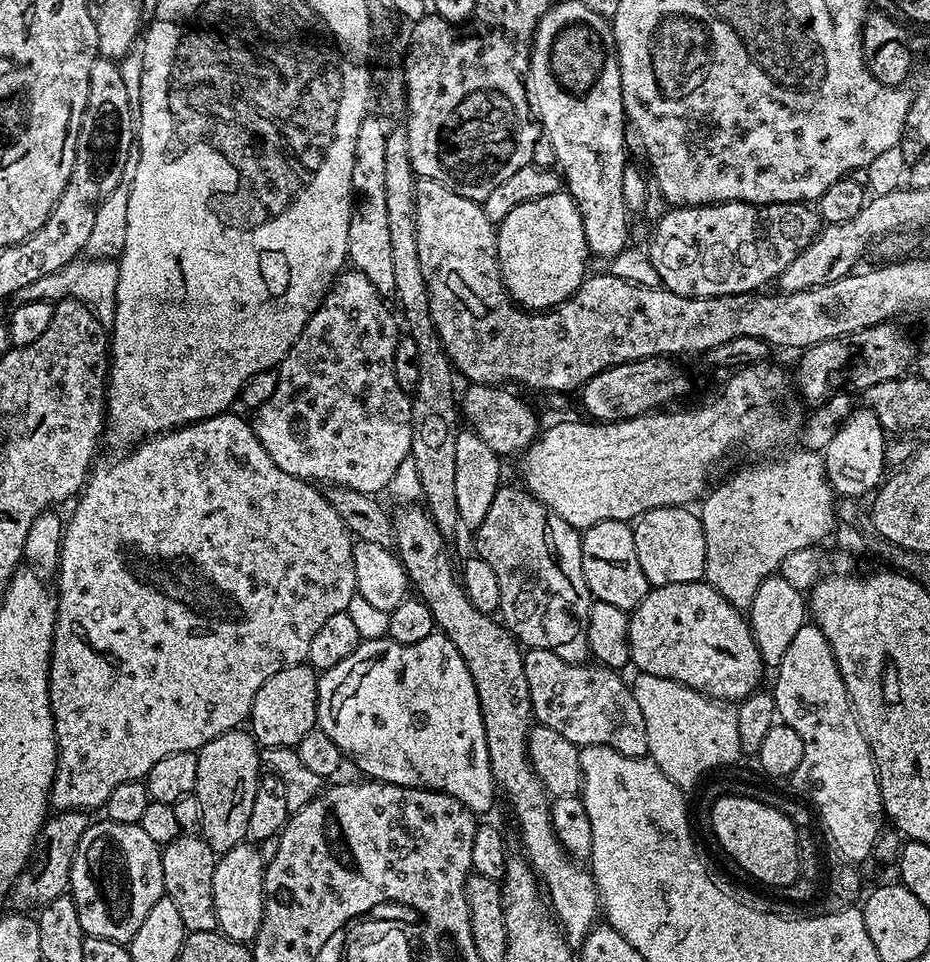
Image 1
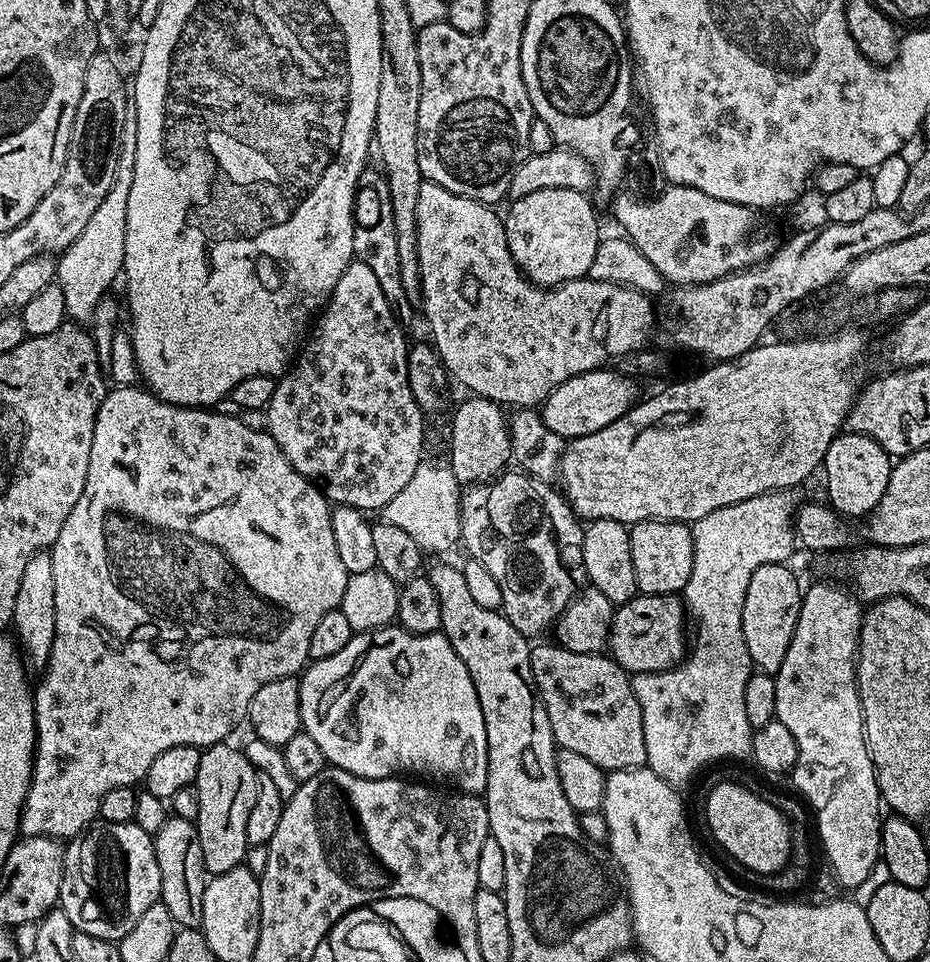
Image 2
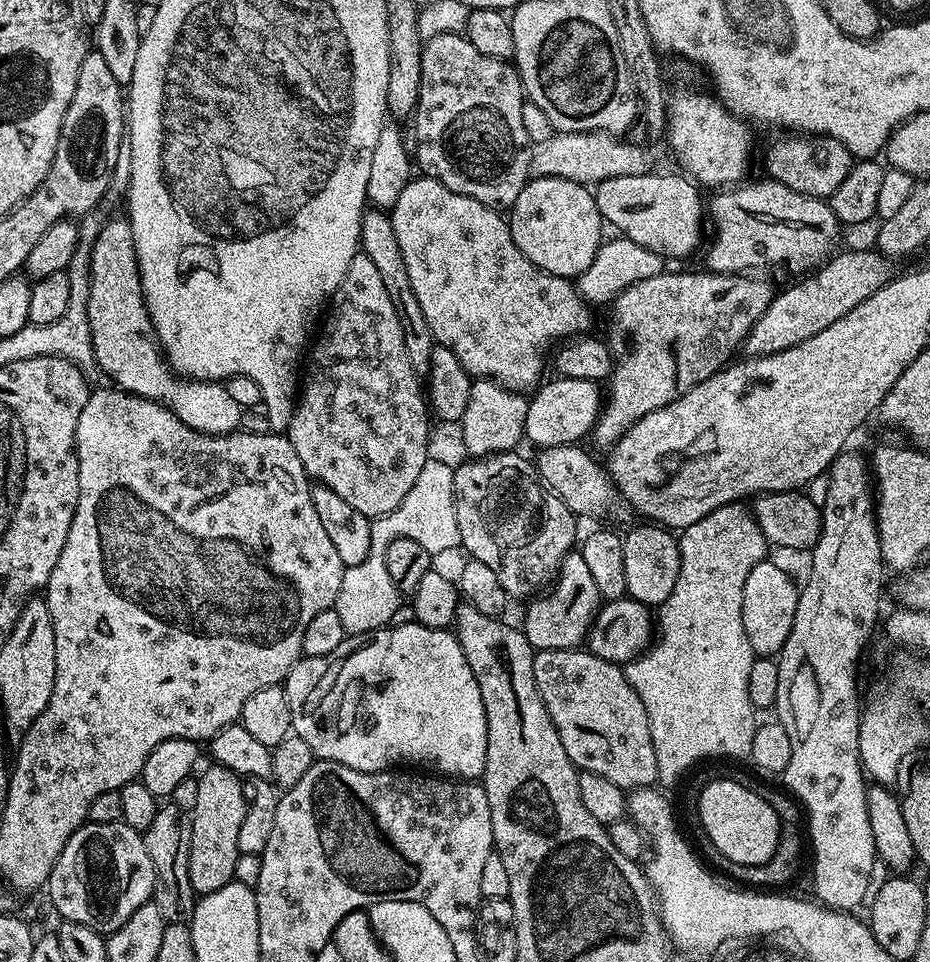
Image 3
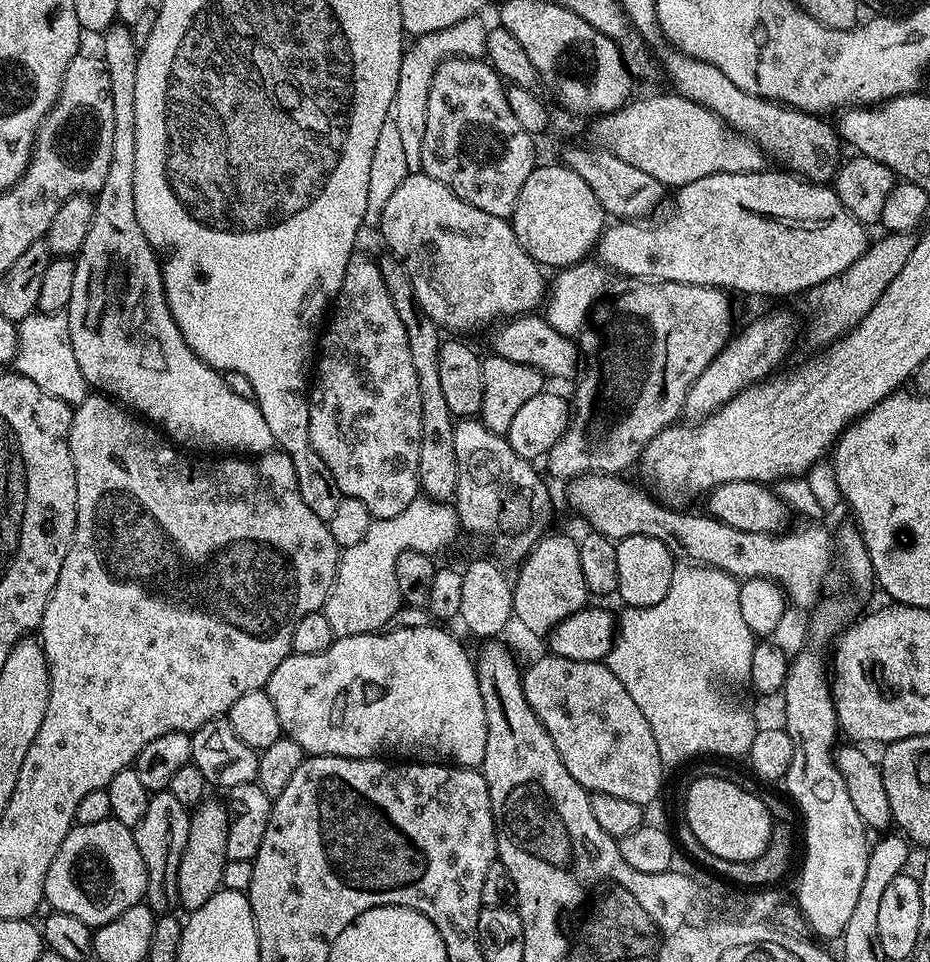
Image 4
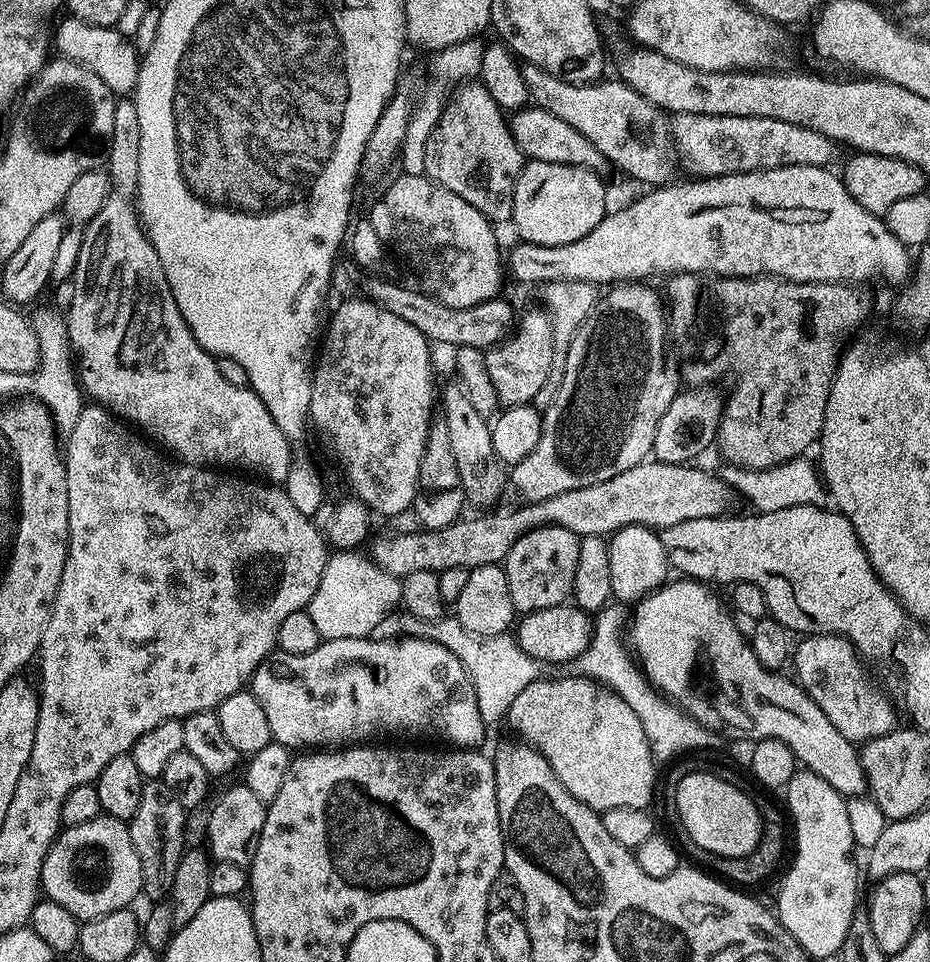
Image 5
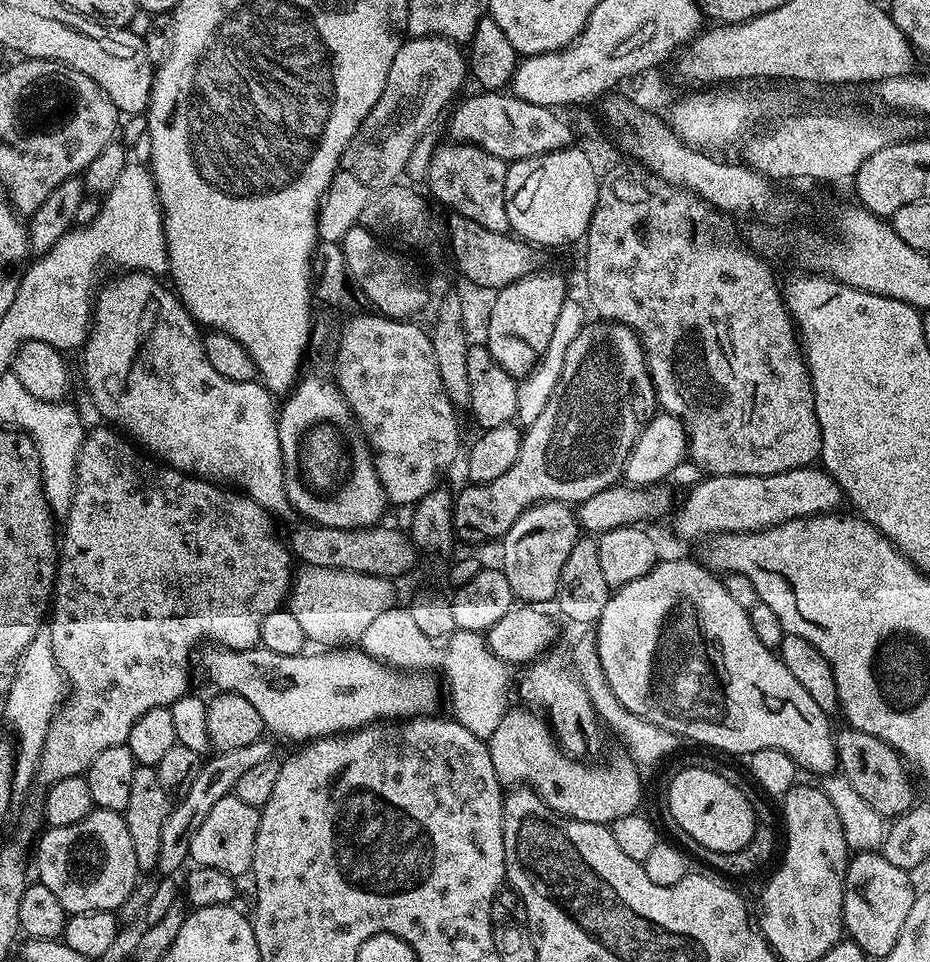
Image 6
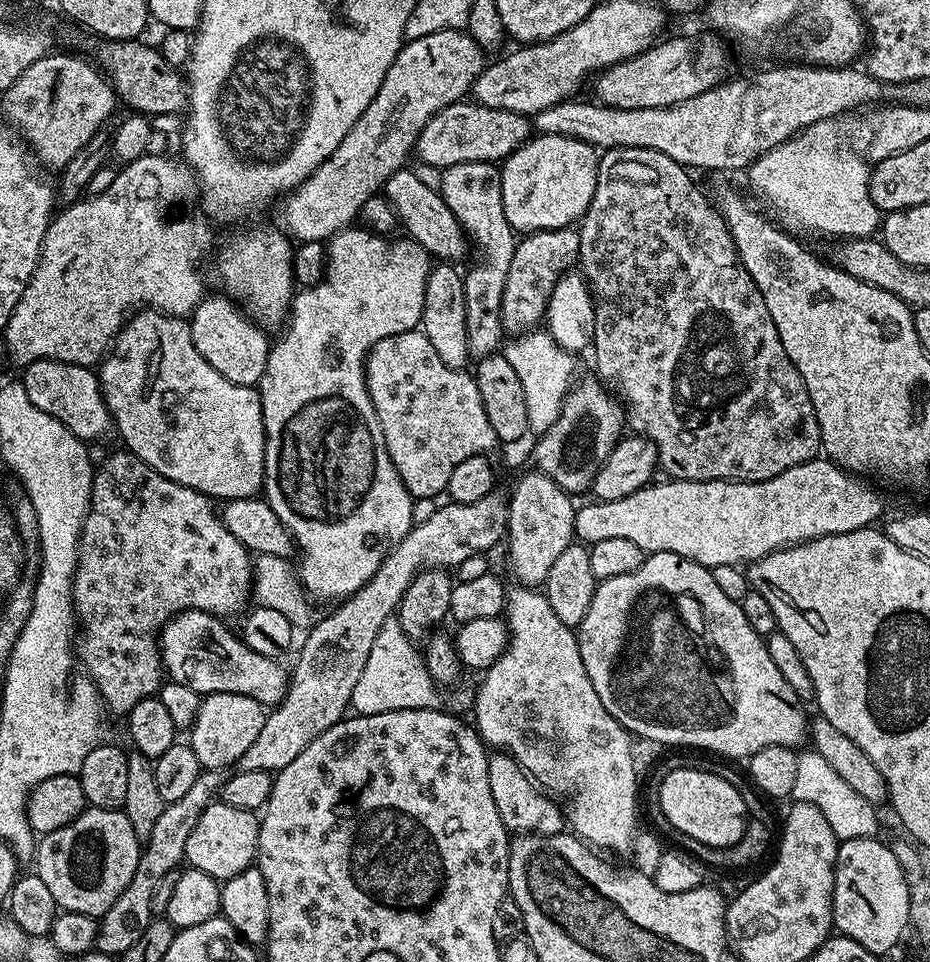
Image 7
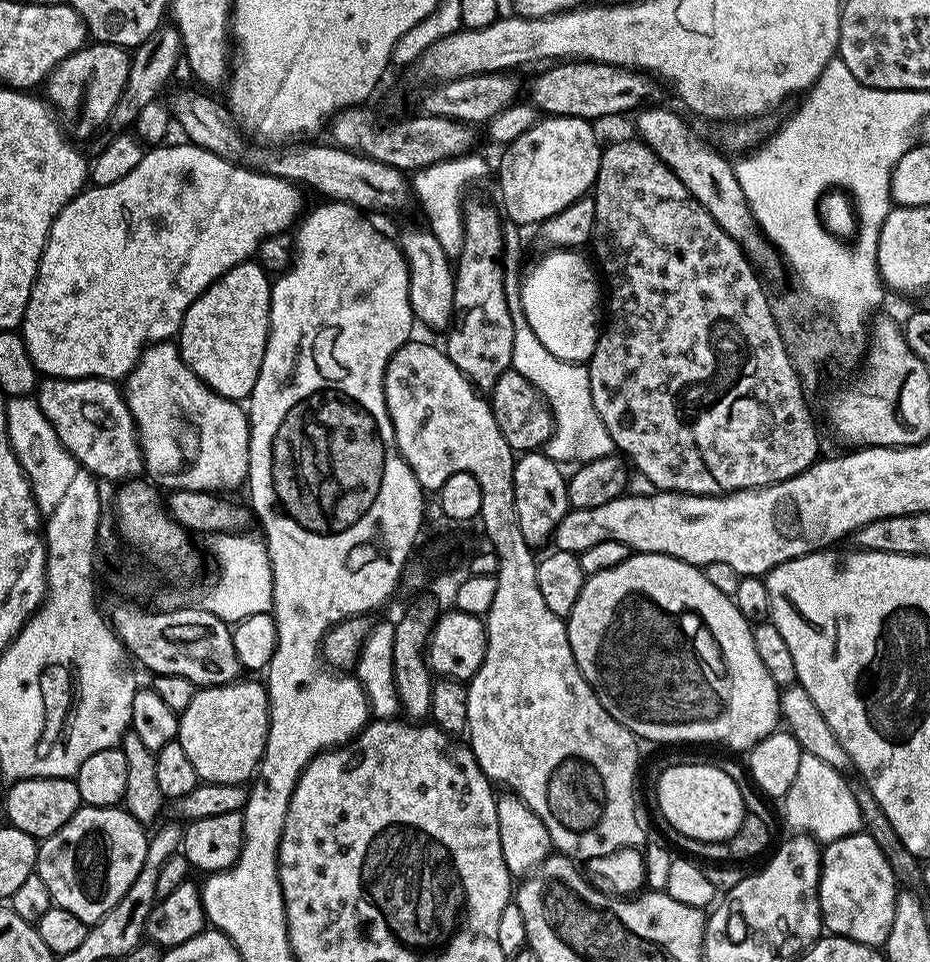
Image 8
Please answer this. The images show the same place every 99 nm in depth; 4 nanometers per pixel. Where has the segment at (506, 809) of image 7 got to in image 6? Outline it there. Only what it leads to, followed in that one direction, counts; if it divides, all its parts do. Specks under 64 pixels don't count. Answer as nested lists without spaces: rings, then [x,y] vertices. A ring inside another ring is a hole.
[[[527,706],[511,707],[498,722],[494,734],[486,741],[490,750],[490,762],[494,762],[494,774],[504,786],[527,786],[537,792],[544,805],[557,816],[569,816],[571,820],[611,825],[613,820],[637,811],[640,804],[640,772],[635,760],[616,760],[609,768],[587,768],[584,762],[565,754],[556,743],[555,735],[545,717]]]

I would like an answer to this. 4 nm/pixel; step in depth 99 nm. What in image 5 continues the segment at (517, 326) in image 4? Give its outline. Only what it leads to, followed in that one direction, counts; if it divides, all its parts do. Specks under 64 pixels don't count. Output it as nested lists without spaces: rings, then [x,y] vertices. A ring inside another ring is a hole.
[[[348,258],[337,259],[335,266],[332,267],[331,291],[335,295],[337,292],[337,297],[348,298],[353,294],[359,294],[363,299],[373,300],[375,304],[382,306],[382,310],[398,314],[402,322],[410,322],[410,326],[418,329],[433,345],[449,344],[449,349],[452,350],[462,346],[487,350],[509,335],[518,319],[517,313],[515,311],[512,313],[511,306],[504,298],[478,302],[478,306],[469,308],[455,308],[438,302],[423,290],[413,288],[407,288],[404,284],[391,284],[388,280],[379,280],[376,274],[365,274]]]

